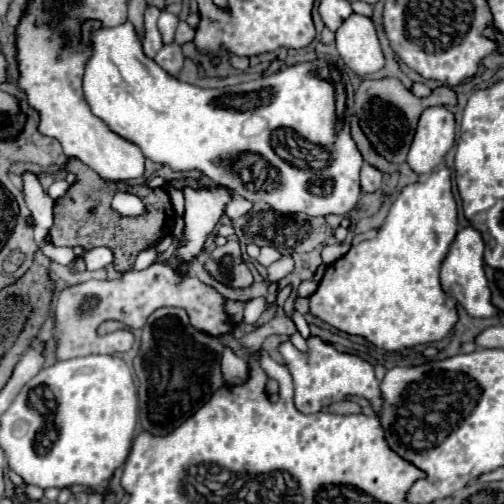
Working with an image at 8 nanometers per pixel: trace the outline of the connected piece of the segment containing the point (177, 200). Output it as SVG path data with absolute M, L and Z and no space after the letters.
M166 184L166 188L170 190L170 200L172 200L172 206L174 206L174 212L177 216L182 217L185 212L185 200L183 193L176 193L176 190L170 186L170 184Z

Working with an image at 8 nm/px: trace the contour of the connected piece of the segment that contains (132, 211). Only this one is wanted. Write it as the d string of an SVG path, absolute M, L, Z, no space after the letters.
M117 192L112 200L111 207L122 216L142 216L146 214L146 206L138 196Z

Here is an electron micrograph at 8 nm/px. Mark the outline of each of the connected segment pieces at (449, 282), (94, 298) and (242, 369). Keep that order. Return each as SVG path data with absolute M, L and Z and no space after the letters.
M472 226L464 228L458 232L456 240L450 246L450 252L442 264L440 270L440 282L442 282L442 290L452 296L472 318L492 318L496 314L502 314L502 310L498 310L492 304L492 292L484 274L484 242L480 238L480 232L474 230Z
M152 264L146 270L140 272L124 272L122 278L118 280L90 280L90 282L82 282L78 286L72 286L64 292L60 292L56 308L54 308L54 326L52 326L52 336L58 344L56 348L56 360L68 360L68 358L76 358L76 356L88 356L88 354L116 354L116 352L128 352L134 344L132 336L128 340L128 332L110 332L100 336L96 332L96 328L104 322L104 320L114 320L114 318L138 318L140 328L144 326L148 314L152 314L154 310L162 308L162 306L178 306L184 308L190 316L190 322L196 330L202 330L210 336L222 336L234 330L234 324L228 324L228 316L224 314L222 306L224 306L226 298L220 296L216 290L208 288L206 284L202 284L198 278L190 278L190 276L180 276L178 272L174 272L170 266L166 264Z
M224 348L222 352L222 370L224 370L224 380L228 384L244 384L250 374L250 366L246 358L236 356L230 348Z

